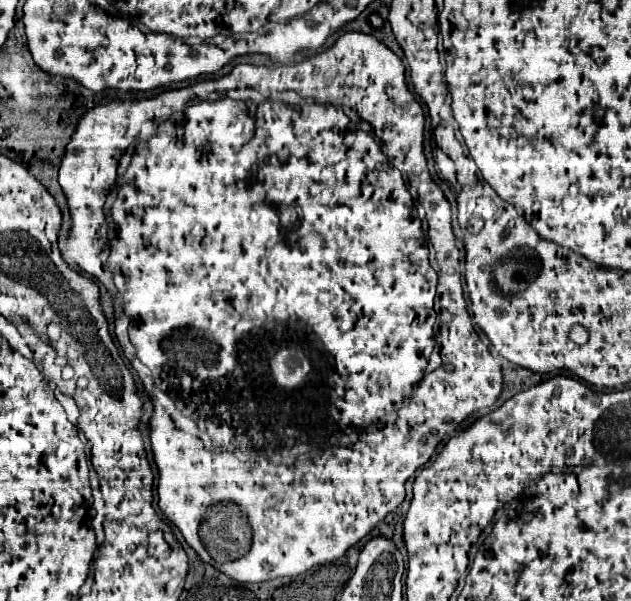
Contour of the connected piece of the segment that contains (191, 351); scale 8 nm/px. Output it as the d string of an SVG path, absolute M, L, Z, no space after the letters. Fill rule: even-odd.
M361 32L343 34L329 50L325 50L305 62L293 64L293 66L273 66L273 68L259 66L257 68L257 66L241 64L241 66L235 66L231 74L227 74L219 80L205 80L205 82L197 82L193 86L185 86L179 90L165 90L157 98L143 98L143 100L131 100L131 102L127 102L127 100L125 102L117 102L117 100L99 102L97 108L85 112L85 116L77 124L77 132L73 134L71 142L67 144L67 152L63 156L63 162L59 168L59 184L67 196L69 212L73 218L71 238L67 242L67 258L71 260L73 266L77 266L85 274L91 274L95 280L99 280L111 292L113 282L109 280L107 272L103 270L101 252L103 252L105 244L99 238L99 228L106 220L103 207L107 194L115 188L117 183L119 160L127 150L133 148L133 140L139 136L139 118L161 118L161 121L165 121L174 111L184 110L190 102L193 102L193 106L187 108L183 120L163 122L159 126L159 134L153 136L151 140L139 144L137 152L133 154L131 166L125 174L125 182L113 204L111 216L117 222L117 230L115 230L115 236L109 240L109 250L111 250L109 266L113 266L113 270L115 270L113 282L115 282L117 290L123 294L125 314L133 320L133 326L135 326L135 330L129 330L129 338L131 338L133 346L137 348L137 358L151 370L151 374L153 374L151 380L155 380L155 386L161 390L161 402L156 404L155 399L152 400L154 410L153 418L151 418L151 446L153 446L153 458L155 458L155 464L159 470L159 486L157 486L159 508L181 530L185 542L201 556L201 560L213 566L213 558L209 556L209 552L205 550L205 546L199 540L199 520L201 520L203 512L207 508L211 508L213 504L233 502L241 510L247 512L249 524L253 528L253 542L251 542L249 552L243 558L239 558L235 562L225 562L225 564L217 562L215 566L219 566L219 570L223 574L231 576L239 584L263 582L263 580L273 580L279 576L299 576L299 574L307 572L311 566L329 564L333 563L333 560L339 560L353 544L357 544L363 536L367 536L379 520L383 520L391 510L395 510L403 502L407 478L411 478L415 474L415 470L423 468L425 462L431 460L435 448L445 440L445 436L449 432L453 432L473 412L495 404L495 400L501 394L501 380L503 380L501 368L497 364L497 358L500 356L490 342L489 345L485 344L475 331L477 325L474 322L471 298L468 297L467 289L464 289L463 298L459 250L455 246L455 234L451 228L451 204L445 200L445 194L429 176L427 160L423 154L423 124L425 124L423 108L407 86L405 66L403 66L401 58L397 54L393 54L383 42L379 42L377 38L373 38L369 34L361 34ZM233 88L255 88L261 92L263 98L269 98L271 92L293 90L301 98L313 98L315 104L289 106L289 104L275 102L275 100L263 100L261 104L255 106L253 102L235 102L227 96L217 102L205 102L205 98L209 94L213 94L213 92L227 94ZM335 106L355 110L363 122L371 124L371 128L381 144L377 142L377 138L371 132L351 128L349 118L343 114L341 108L335 108ZM387 156L403 160L407 180L411 182L411 188L409 188L411 194L407 192L401 172L389 164ZM413 200L417 200L425 208L427 238L429 238L429 246L431 246L431 264L437 270L437 274L429 266L429 260L427 260L429 258L427 240L425 240L425 234L421 232L421 222L417 218ZM435 286L437 286L437 302L435 302L437 312L433 310ZM185 322L193 324L193 330L185 330L185 326L187 326ZM433 324L435 324L435 334L433 334ZM287 340L297 342L313 366L313 372L309 374L307 382L299 390L275 388L275 384L269 378L271 372L269 372L267 358L265 358L265 346L283 346L283 342L287 344ZM393 412L397 412L397 420L393 424L387 424L387 420ZM365 426L367 428L379 426L379 430L367 432L355 444L345 446L345 442L353 440L355 434Z

